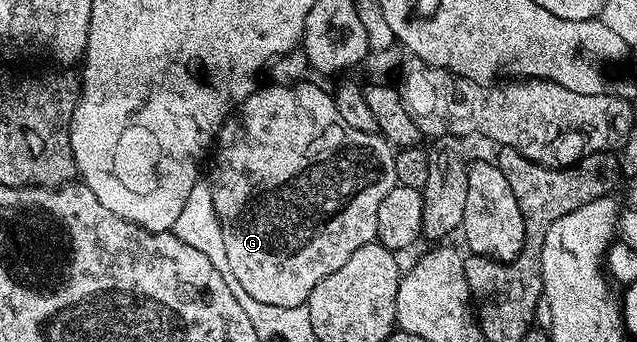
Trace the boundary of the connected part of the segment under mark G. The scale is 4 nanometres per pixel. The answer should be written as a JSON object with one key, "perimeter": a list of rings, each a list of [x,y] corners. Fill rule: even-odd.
{"perimeter":[[[313,80],[295,81],[288,85],[270,84],[263,84],[255,89],[223,123],[216,138],[216,148],[213,150],[214,170],[208,174],[208,180],[212,191],[212,204],[216,207],[216,215],[220,219],[220,231],[224,231],[224,248],[228,251],[228,263],[240,287],[244,287],[244,291],[248,291],[248,295],[252,295],[252,299],[259,303],[268,303],[272,307],[302,309],[312,295],[312,287],[316,287],[320,279],[328,279],[332,271],[340,271],[340,267],[348,263],[354,252],[360,251],[360,247],[371,244],[377,238],[376,211],[380,211],[384,195],[388,195],[388,191],[392,191],[392,187],[398,184],[394,166],[395,150],[381,133],[356,131],[356,127],[344,123],[340,111],[336,111],[333,96],[327,90],[325,93],[320,86],[314,85]]]}

